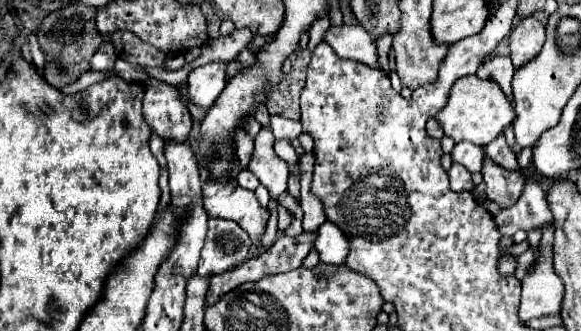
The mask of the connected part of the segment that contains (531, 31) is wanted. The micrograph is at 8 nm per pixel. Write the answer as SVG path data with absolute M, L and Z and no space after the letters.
M525 17L513 31L511 31L511 59L515 69L531 61L539 55L545 43L545 25L535 17Z

